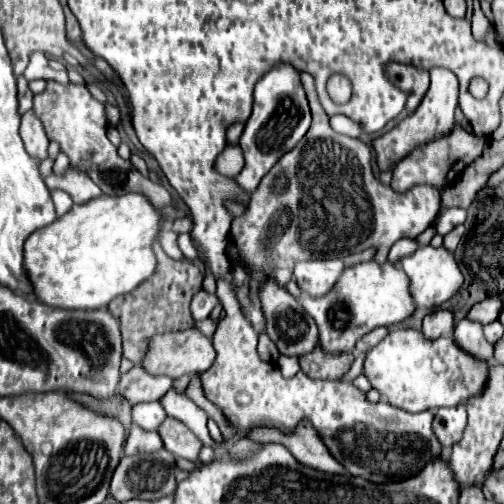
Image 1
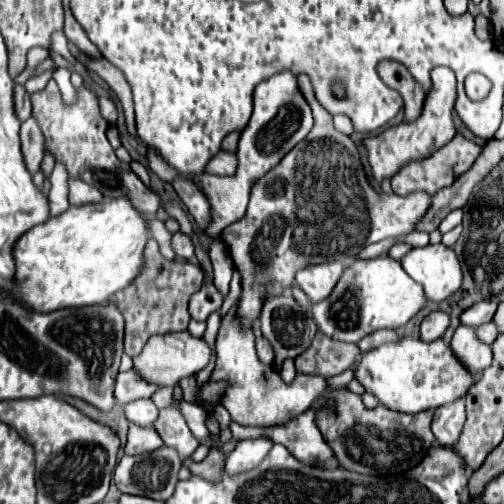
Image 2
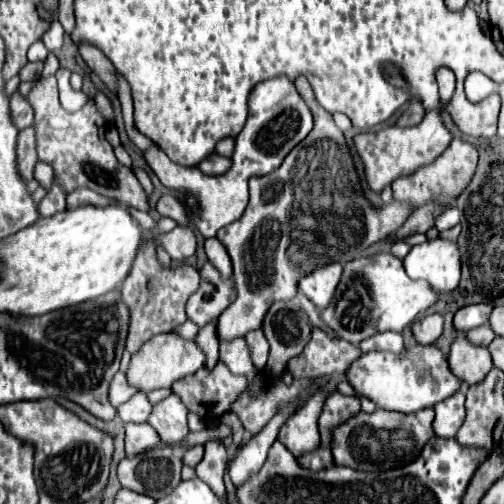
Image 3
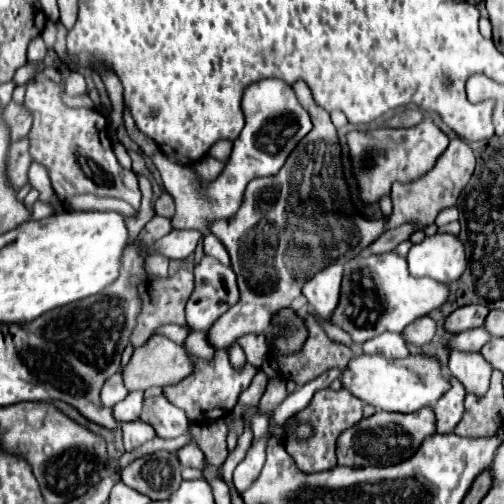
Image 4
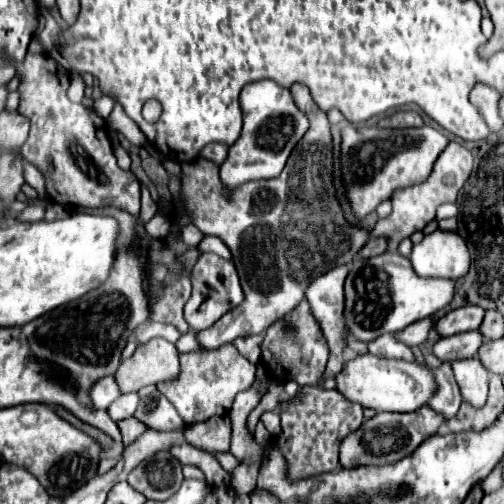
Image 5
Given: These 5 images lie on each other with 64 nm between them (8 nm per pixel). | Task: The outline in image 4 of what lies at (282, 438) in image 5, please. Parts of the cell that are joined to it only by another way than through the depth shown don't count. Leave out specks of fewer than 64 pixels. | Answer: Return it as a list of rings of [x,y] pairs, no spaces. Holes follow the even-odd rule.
[[[330,388],[316,392],[316,396],[312,398],[312,404],[304,410],[298,412],[298,416],[304,416],[304,420],[312,420],[312,428],[316,432],[316,436],[312,436],[312,440],[308,440],[308,444],[296,444],[296,440],[286,440],[286,450],[288,454],[294,458],[296,466],[304,472],[320,472],[320,470],[328,470],[336,466],[336,438],[342,432],[342,428],[350,428],[350,424],[356,424],[362,418],[362,400],[358,400],[356,396],[352,396],[348,390],[340,390],[334,392]]]

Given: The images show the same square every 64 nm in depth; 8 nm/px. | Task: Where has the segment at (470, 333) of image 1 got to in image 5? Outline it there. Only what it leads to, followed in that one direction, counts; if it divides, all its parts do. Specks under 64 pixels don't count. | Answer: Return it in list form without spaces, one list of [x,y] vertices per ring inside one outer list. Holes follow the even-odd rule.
[[[478,356],[474,358],[462,358],[452,362],[452,370],[456,376],[456,382],[460,386],[460,392],[466,402],[472,406],[484,406],[486,394],[488,394],[488,370],[480,364]]]

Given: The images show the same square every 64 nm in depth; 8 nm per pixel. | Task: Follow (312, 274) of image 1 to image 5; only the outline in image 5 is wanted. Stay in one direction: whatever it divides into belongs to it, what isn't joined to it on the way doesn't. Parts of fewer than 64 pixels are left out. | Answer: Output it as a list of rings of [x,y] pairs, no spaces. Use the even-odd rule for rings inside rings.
[[[336,266],[336,268],[332,268],[332,270],[328,270],[326,274],[318,276],[316,280],[312,280],[310,286],[306,288],[306,300],[310,302],[312,314],[314,314],[316,320],[320,322],[322,332],[324,332],[324,336],[326,336],[326,340],[328,340],[328,346],[330,346],[330,360],[328,360],[328,368],[326,368],[326,372],[324,372],[322,382],[324,382],[326,378],[334,378],[334,376],[342,370],[342,366],[344,366],[344,348],[346,348],[344,334],[348,332],[348,330],[344,328],[344,316],[342,316],[342,308],[344,308],[344,276],[346,276],[346,274],[348,274],[348,266]]]

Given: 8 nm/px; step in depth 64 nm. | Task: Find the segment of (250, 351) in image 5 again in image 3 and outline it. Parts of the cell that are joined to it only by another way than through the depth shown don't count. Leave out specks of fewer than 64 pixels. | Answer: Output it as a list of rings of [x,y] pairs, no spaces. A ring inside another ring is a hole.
[[[252,330],[246,338],[248,338],[250,348],[252,348],[254,364],[258,364],[258,368],[264,368],[268,362],[268,340],[264,338],[262,330]]]

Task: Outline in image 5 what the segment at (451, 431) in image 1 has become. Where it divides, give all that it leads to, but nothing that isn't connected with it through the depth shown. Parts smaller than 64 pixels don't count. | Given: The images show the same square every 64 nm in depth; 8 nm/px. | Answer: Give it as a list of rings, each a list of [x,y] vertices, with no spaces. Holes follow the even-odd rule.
[[[444,362],[434,372],[436,372],[436,380],[438,380],[440,388],[438,388],[436,396],[428,402],[428,406],[434,412],[442,414],[444,420],[452,420],[458,414],[458,408],[462,404],[462,394],[460,394],[456,380],[454,380],[454,372],[450,368],[450,362]]]

